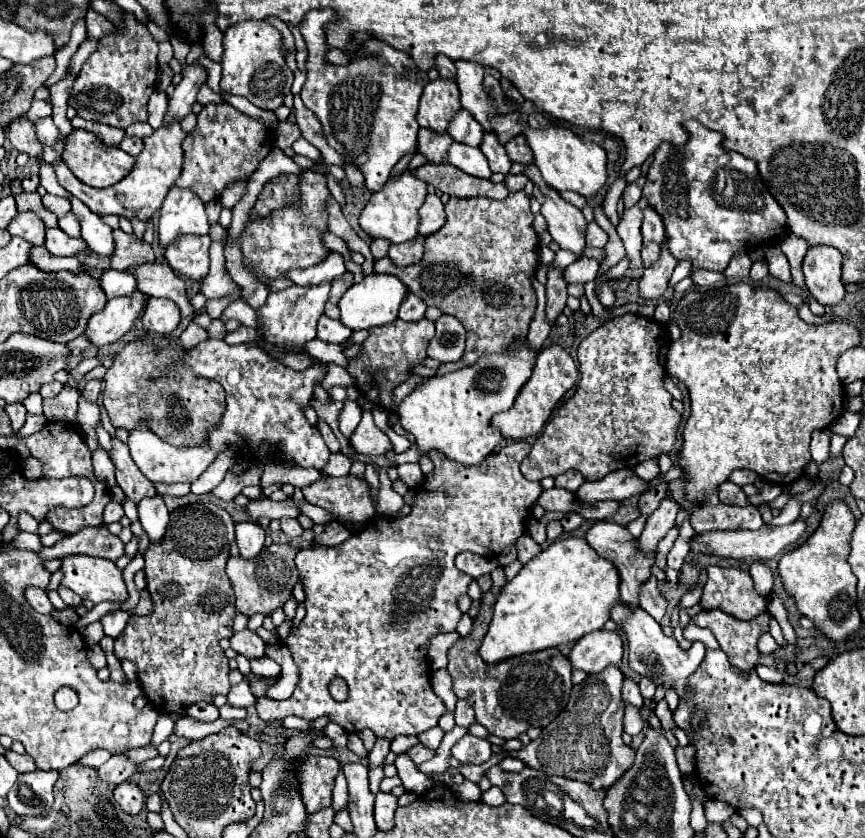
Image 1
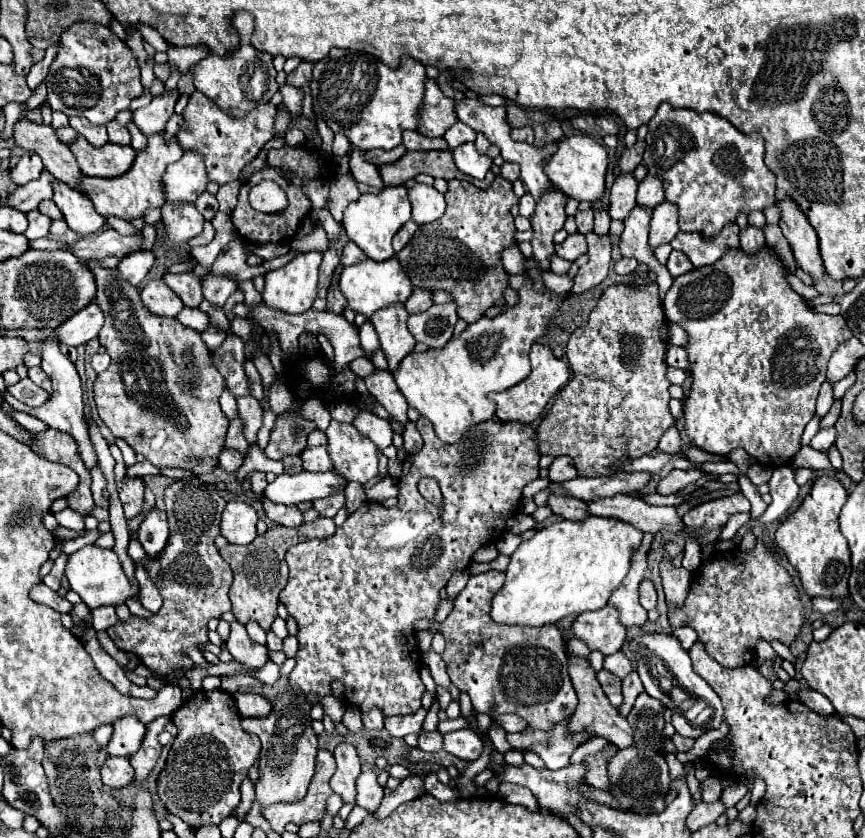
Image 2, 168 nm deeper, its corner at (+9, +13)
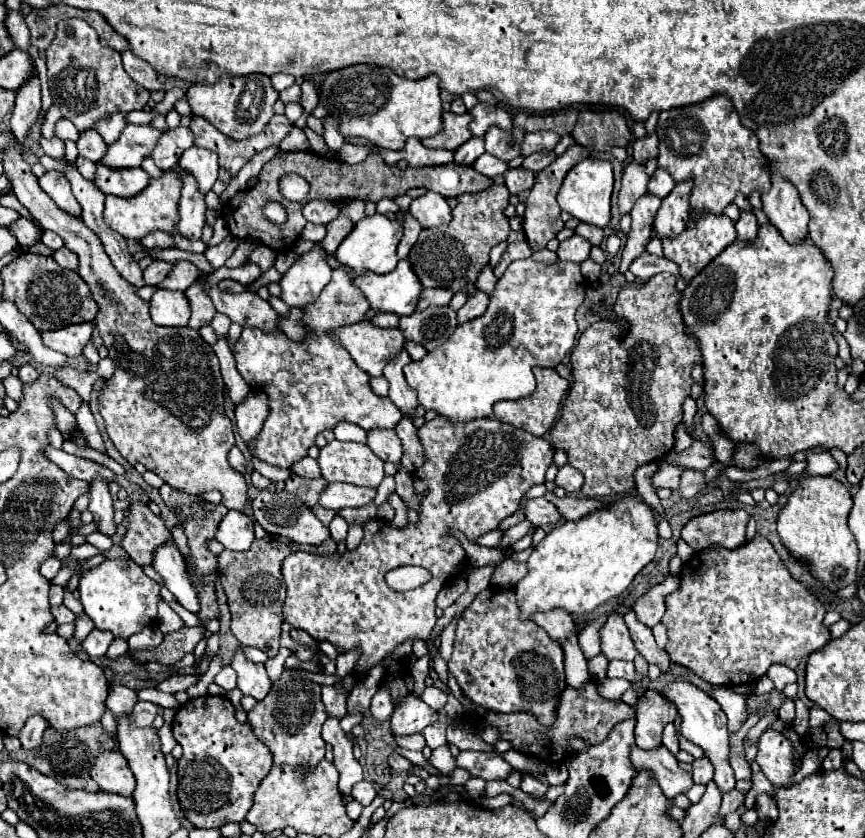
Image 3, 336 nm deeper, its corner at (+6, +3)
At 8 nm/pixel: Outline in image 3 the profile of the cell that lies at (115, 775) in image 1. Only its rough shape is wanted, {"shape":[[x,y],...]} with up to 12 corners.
{"shape":[[138,702],[132,712],[136,726],[150,726],[160,712],[152,702]]}

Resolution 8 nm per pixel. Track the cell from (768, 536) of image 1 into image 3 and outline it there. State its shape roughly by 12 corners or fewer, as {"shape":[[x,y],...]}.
{"shape":[[546,492],[546,500],[556,506],[564,520],[582,516],[606,506],[604,502],[558,498]]}

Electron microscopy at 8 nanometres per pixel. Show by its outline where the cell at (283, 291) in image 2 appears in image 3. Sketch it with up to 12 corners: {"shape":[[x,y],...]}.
{"shape":[[322,244],[282,276],[282,300],[302,308],[330,282]]}

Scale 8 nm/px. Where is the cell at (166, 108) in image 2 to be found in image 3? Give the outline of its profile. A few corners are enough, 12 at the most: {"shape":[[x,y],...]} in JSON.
{"shape":[[128,124],[100,160],[136,168],[150,156],[160,130]]}

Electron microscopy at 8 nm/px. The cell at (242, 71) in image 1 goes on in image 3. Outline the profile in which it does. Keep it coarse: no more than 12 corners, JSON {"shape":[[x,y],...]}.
{"shape":[[264,74],[186,92],[192,116],[234,140],[260,134],[278,92]]}

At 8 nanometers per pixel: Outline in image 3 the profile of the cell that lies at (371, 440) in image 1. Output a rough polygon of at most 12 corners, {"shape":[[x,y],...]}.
{"shape":[[394,430],[368,432],[368,446],[384,462],[400,464]]}

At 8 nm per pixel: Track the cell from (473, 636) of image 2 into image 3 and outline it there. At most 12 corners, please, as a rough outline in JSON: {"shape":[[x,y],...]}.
{"shape":[[514,590],[464,612],[448,670],[494,712],[556,720],[564,650]]}

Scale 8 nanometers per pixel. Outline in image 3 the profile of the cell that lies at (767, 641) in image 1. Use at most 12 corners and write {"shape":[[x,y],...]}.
{"shape":[[770,666],[766,676],[774,682],[778,692],[786,684],[796,682],[794,670]]}

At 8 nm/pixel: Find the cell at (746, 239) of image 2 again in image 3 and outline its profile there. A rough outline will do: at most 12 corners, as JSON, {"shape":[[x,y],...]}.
{"shape":[[740,210],[740,240],[754,240],[758,222],[752,210]]}

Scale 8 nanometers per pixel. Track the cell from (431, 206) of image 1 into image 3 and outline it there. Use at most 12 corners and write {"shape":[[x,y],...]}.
{"shape":[[436,192],[412,200],[408,212],[422,228],[452,220],[446,198]]}

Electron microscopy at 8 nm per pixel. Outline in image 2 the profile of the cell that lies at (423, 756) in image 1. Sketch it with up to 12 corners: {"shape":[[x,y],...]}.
{"shape":[[421,730],[417,748],[439,752],[443,736],[439,732]]}

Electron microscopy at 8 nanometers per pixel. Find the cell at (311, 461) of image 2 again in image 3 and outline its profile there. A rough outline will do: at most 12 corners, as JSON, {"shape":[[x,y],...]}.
{"shape":[[310,456],[292,464],[292,474],[320,478],[318,462]]}

